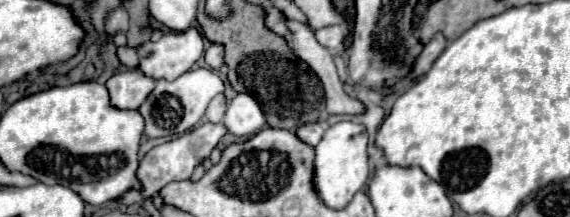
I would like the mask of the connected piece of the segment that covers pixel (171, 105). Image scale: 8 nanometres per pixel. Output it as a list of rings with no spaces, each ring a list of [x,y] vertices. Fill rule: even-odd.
[[[205,68],[189,70],[171,82],[157,80],[155,90],[147,96],[147,100],[139,108],[139,112],[145,118],[145,134],[149,138],[159,138],[159,136],[175,136],[191,130],[203,118],[211,98],[223,90],[225,90],[223,80],[213,70],[205,70]]]

